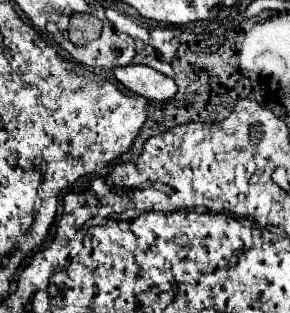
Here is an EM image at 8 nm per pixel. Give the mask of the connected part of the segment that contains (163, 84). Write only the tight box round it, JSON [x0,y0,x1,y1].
[113,65,177,101]

